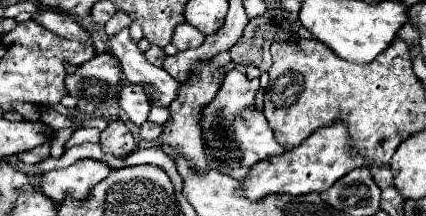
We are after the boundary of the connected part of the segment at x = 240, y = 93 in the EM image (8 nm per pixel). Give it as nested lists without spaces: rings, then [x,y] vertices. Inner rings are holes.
[[[237,69],[229,71],[225,77],[225,87],[203,111],[203,131],[209,131],[209,123],[213,123],[213,115],[217,111],[223,111],[225,123],[231,123],[239,111],[253,105],[257,91],[259,79],[247,79],[247,75]]]

